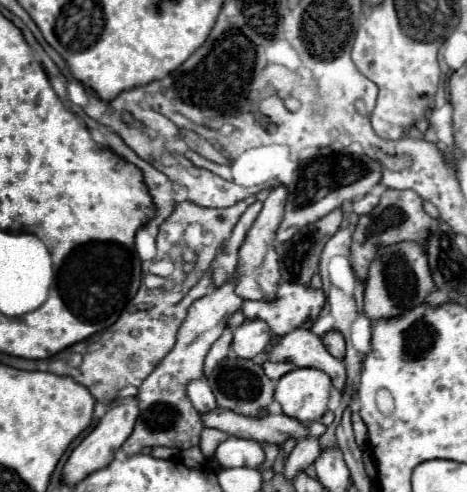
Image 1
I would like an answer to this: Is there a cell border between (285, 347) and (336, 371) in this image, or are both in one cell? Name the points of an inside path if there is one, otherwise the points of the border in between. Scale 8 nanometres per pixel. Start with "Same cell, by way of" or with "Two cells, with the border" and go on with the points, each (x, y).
Same cell, by way of (311, 352)

